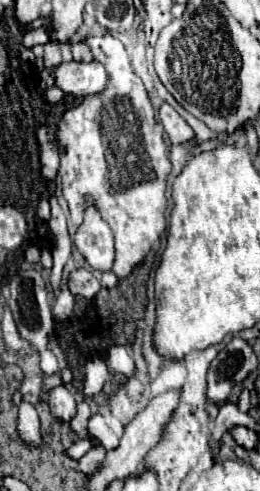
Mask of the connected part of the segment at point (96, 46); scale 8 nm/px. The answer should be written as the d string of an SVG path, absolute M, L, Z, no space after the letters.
M111 34L85 38L85 42L93 58L105 66L109 82L103 92L85 96L79 106L63 112L57 124L57 144L61 148L59 176L75 226L81 224L87 206L95 206L111 226L117 250L113 272L119 278L127 278L167 228L165 190L171 172L169 146L125 46Z

